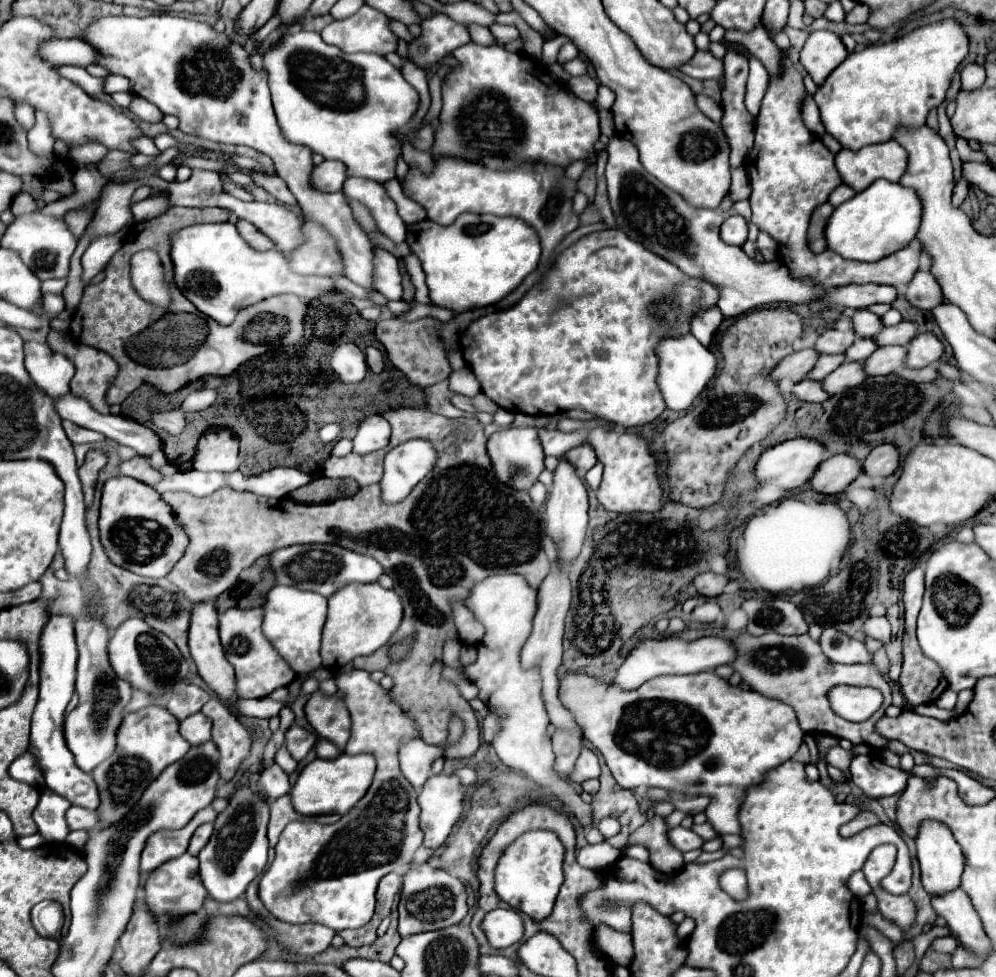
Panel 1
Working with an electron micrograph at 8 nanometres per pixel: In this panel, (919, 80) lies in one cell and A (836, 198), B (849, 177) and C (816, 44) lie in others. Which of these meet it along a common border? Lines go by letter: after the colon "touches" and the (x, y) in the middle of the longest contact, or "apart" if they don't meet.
A: apart
B: touches (866, 145)
C: touches (833, 70)

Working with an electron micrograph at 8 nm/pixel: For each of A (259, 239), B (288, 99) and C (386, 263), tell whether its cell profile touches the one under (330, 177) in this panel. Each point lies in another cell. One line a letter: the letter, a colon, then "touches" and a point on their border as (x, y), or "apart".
A: apart
B: touches (342, 162)
C: apart

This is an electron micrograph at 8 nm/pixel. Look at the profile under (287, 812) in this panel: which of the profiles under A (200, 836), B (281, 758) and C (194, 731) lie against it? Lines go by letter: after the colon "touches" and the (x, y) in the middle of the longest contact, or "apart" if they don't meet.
A: apart
B: apart
C: apart

